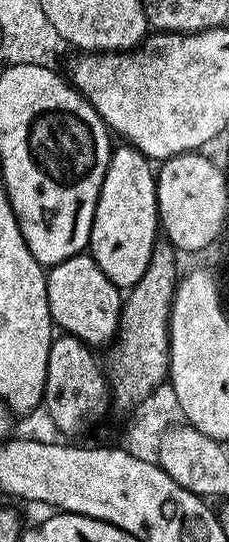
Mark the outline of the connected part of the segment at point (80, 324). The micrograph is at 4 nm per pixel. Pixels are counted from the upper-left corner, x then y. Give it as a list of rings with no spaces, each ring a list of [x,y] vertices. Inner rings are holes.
[[[79,254],[53,265],[46,272],[50,319],[63,333],[97,346],[115,339],[122,323],[123,289],[116,287],[89,254]],[[62,327],[62,328],[61,328]]]

